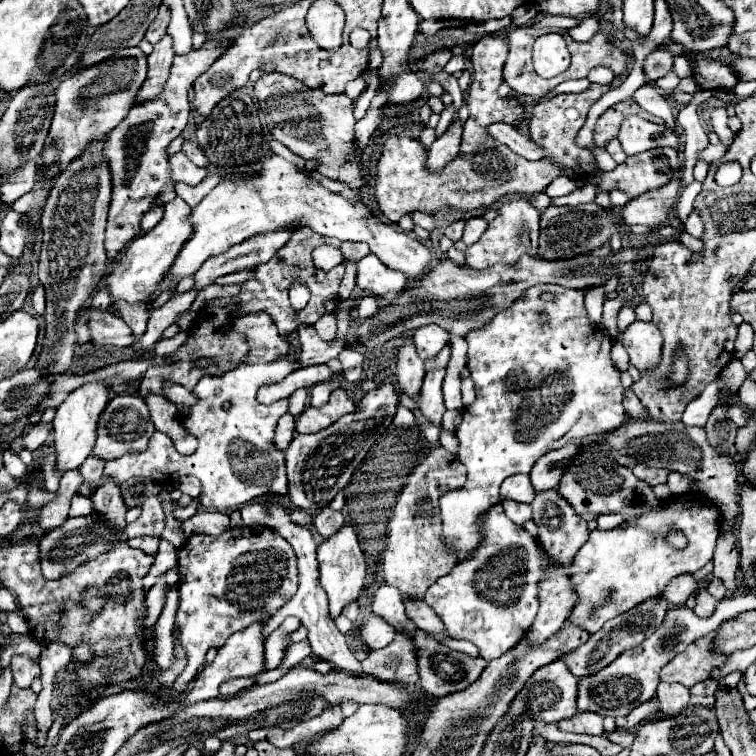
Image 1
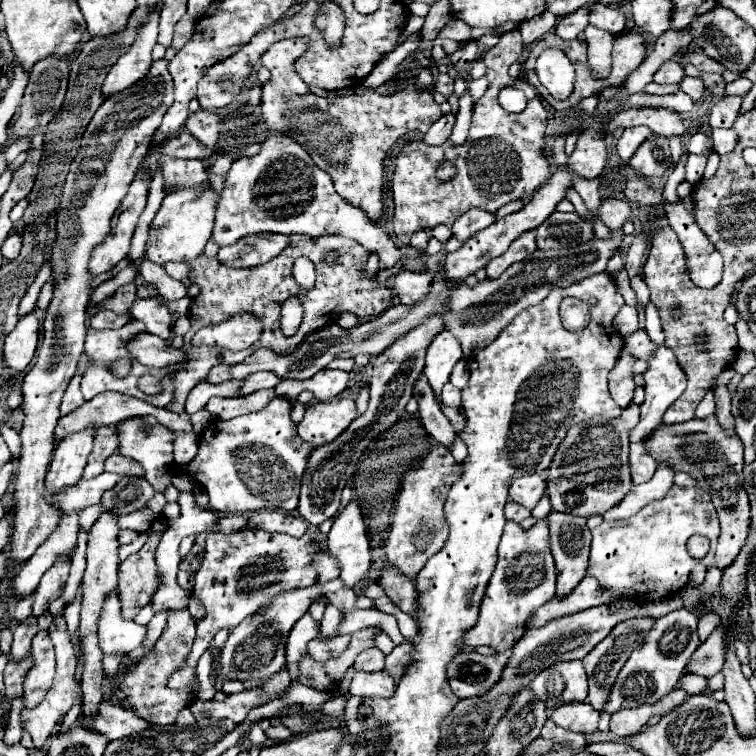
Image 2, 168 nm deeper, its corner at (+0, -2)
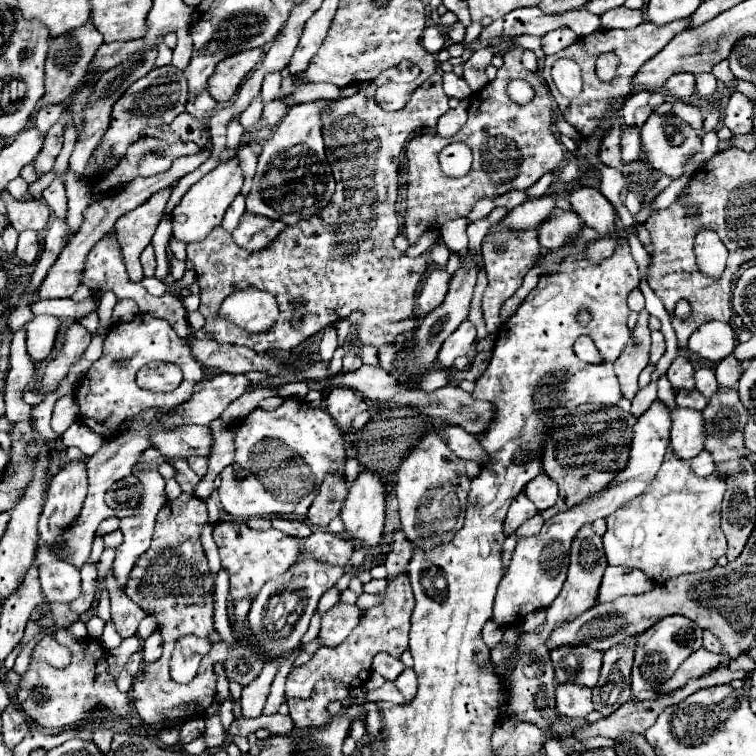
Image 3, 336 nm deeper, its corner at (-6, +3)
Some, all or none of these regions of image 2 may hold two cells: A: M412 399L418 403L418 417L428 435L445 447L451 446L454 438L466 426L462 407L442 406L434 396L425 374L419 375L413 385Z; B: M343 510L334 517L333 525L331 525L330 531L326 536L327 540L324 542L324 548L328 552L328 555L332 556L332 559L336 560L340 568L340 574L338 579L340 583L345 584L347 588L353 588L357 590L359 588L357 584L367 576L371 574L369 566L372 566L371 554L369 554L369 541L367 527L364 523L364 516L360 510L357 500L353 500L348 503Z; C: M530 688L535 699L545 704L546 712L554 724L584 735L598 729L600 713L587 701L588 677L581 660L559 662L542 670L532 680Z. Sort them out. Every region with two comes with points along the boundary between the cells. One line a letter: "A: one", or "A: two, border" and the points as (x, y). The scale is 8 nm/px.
A: two, border (441, 405), (442, 413), (457, 435)
B: one
C: two, border (586, 701), (564, 703), (556, 707), (548, 715)

